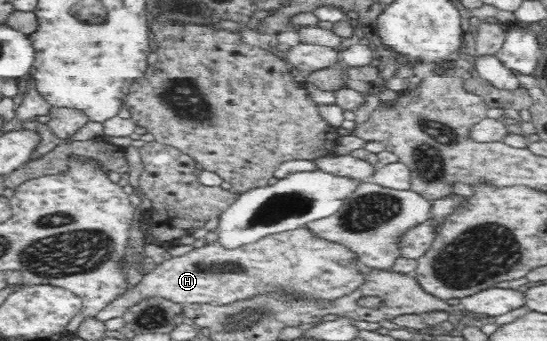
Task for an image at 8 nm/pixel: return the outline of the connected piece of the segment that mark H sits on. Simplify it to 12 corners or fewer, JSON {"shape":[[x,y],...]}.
{"shape":[[309,228],[167,259],[95,318],[153,297],[339,302],[369,270]]}

